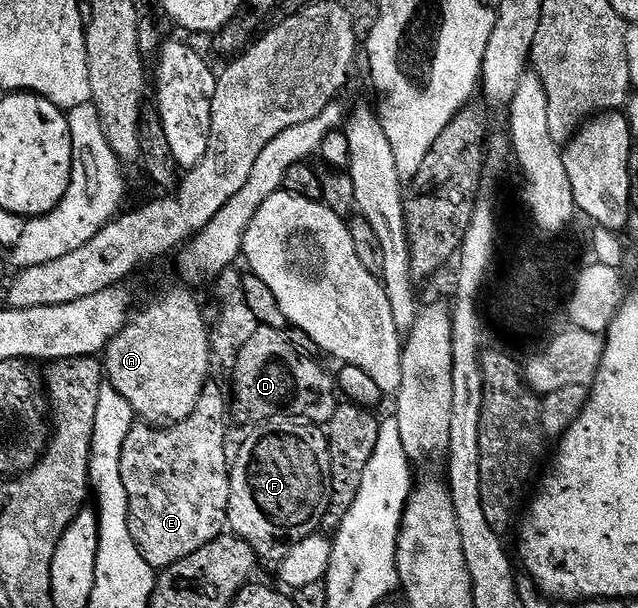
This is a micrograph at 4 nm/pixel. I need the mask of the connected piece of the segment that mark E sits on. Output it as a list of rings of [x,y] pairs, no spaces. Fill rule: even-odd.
[[[208,383],[203,387],[203,393],[197,399],[197,407],[183,421],[176,421],[166,427],[156,427],[150,423],[136,423],[129,431],[125,439],[125,447],[121,447],[121,483],[125,483],[125,495],[129,495],[129,535],[133,535],[133,543],[141,551],[145,563],[149,563],[152,569],[162,571],[185,559],[186,556],[198,551],[218,535],[224,532],[227,525],[227,508],[229,507],[229,453],[227,457],[227,437],[223,434],[223,420],[229,413],[229,401],[223,398],[223,389],[214,383]]]

